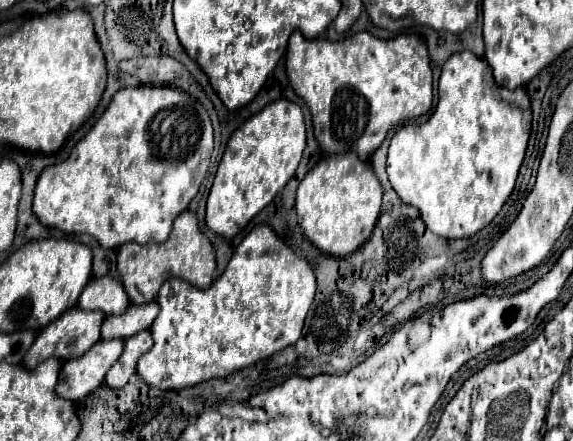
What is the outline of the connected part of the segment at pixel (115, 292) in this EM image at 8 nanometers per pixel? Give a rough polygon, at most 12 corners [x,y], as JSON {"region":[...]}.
{"region":[[91,279],[79,297],[85,311],[121,315],[129,297],[121,281]]}

